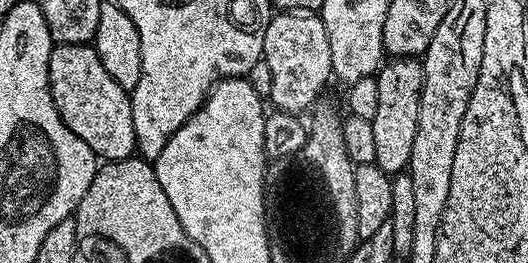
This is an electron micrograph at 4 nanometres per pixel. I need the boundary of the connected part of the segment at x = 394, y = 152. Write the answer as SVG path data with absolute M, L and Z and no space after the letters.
M391 58L380 67L377 82L377 114L373 114L375 165L382 172L399 174L411 163L413 138L417 135L417 110L421 102L423 65L415 58Z

